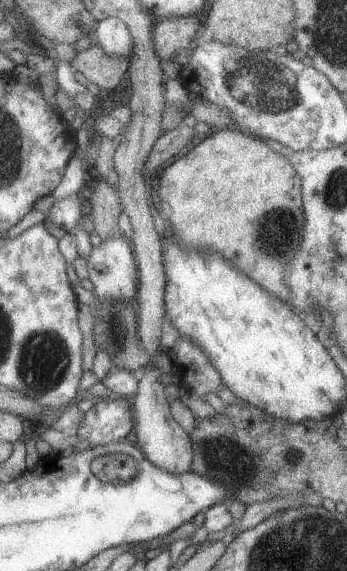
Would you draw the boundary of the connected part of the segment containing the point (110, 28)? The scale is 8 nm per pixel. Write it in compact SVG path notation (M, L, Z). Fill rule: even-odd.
M107 16L99 23L96 36L99 45L104 47L110 56L118 58L131 58L136 50L136 40L127 22L116 16Z

